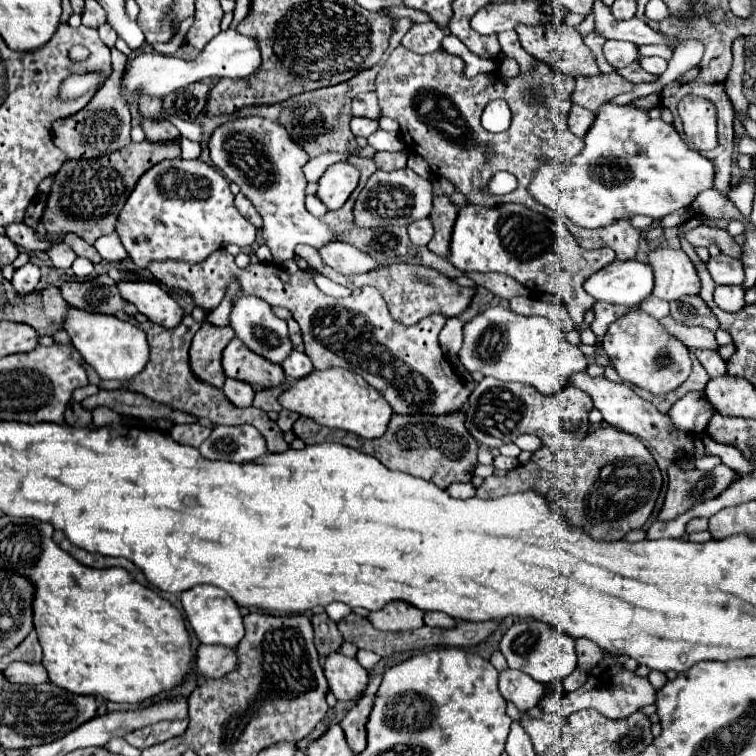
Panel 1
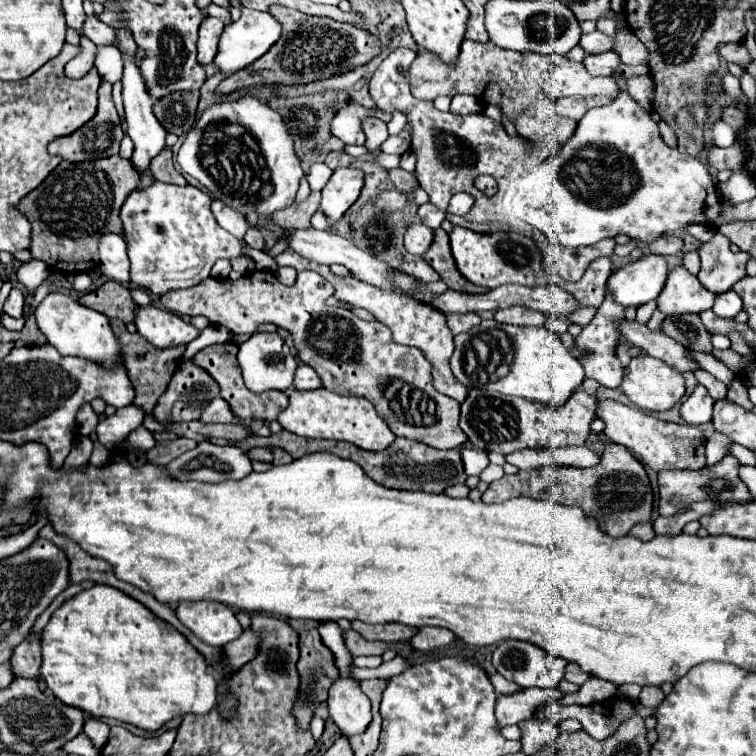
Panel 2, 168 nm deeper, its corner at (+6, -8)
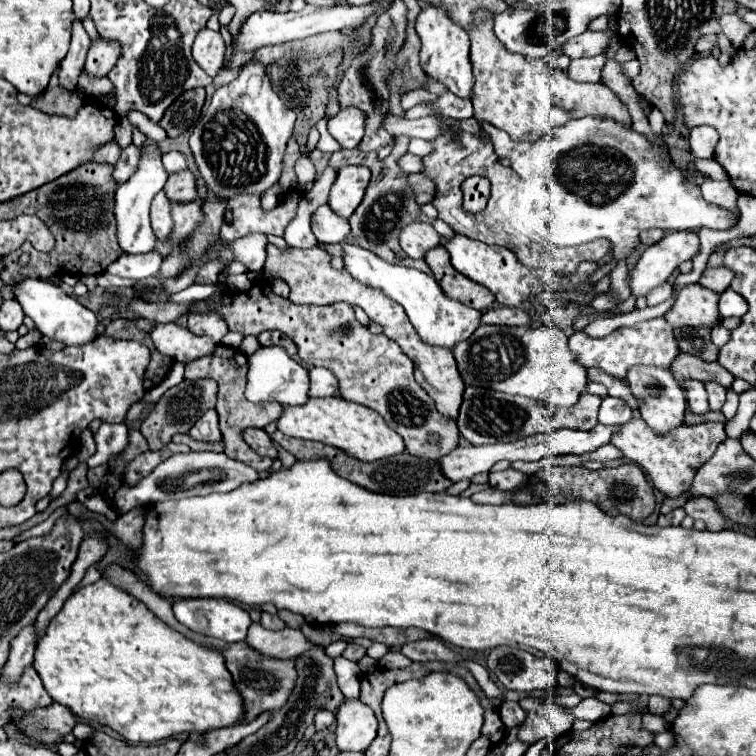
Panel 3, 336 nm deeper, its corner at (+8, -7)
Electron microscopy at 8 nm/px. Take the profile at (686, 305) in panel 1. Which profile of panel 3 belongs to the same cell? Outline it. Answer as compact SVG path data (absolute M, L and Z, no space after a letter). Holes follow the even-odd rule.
M678 328L674 330L674 336L682 352L696 354L698 358L708 360L708 362L718 360L720 350L712 344L708 328Z

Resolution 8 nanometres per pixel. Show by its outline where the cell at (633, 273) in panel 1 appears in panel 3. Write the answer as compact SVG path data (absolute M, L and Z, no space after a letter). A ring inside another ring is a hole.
M670 232L660 242L648 246L634 266L632 294L646 296L652 288L664 284L668 276L686 260L700 252L700 238L694 232Z

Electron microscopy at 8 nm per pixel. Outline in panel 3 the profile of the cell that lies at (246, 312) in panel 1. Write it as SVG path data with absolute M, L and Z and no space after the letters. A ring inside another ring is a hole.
M270 346L260 348L256 354L248 356L248 386L246 396L252 402L278 402L282 406L302 406L308 402L308 370L292 360L284 348Z

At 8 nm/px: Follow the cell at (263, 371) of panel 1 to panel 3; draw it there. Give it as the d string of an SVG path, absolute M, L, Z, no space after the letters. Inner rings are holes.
M220 346L220 352L216 352L216 356L204 356L192 364L186 366L184 378L186 380L200 380L200 378L214 378L218 382L218 402L216 402L216 412L220 418L220 432L222 432L222 444L224 444L224 454L240 460L252 468L256 468L258 472L270 470L272 468L272 460L266 456L258 456L242 438L242 432L246 428L264 428L266 424L278 420L282 416L282 406L276 402L262 402L262 404L254 404L250 400L246 400L244 396L244 388L246 388L246 372L248 372L248 362L246 362L246 354L238 348L230 348L230 346Z

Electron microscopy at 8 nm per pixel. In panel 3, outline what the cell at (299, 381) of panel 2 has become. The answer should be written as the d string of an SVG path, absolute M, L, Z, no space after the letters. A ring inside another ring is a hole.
M328 368L310 370L310 396L314 398L338 396L338 380Z

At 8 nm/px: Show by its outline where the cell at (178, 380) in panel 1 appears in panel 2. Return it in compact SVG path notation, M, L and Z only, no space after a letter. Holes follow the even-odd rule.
M116 319L116 321L112 321L110 325L112 325L112 329L116 331L116 335L118 335L118 339L120 339L120 345L122 345L122 349L124 349L124 355L126 355L124 365L126 365L128 377L130 377L130 381L132 381L132 387L134 387L134 391L136 391L134 405L136 405L138 409L142 409L144 413L152 413L154 407L156 407L156 403L158 403L158 399L160 399L160 395L166 391L166 387L168 387L168 383L170 383L170 379L172 379L172 373L174 373L174 369L178 367L178 361L182 359L186 347L184 347L184 345L178 345L178 347L170 347L170 349L158 349L158 347L154 347L150 341L146 341L142 335L138 335L138 333L132 335L132 333L128 333L122 321Z

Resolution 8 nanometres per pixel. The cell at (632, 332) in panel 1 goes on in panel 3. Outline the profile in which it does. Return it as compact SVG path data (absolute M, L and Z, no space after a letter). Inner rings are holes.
M632 368L628 372L628 386L640 404L640 414L644 422L658 434L664 436L670 430L684 424L686 396L670 370L664 368Z

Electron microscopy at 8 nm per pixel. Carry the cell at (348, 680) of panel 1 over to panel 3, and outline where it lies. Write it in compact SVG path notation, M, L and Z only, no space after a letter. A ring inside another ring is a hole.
M344 700L336 722L336 744L342 752L366 752L376 738L378 720L360 700Z

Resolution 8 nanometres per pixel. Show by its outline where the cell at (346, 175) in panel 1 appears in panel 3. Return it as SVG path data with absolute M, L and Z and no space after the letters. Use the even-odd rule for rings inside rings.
M366 166L340 168L338 178L330 190L330 200L328 200L330 208L342 218L350 218L364 198L370 176L372 172Z

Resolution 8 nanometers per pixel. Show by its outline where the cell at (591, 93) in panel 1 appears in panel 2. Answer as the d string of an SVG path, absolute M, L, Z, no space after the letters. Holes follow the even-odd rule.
M562 97L554 101L554 111L560 117L568 119L580 119L588 109L608 105L612 99L610 97Z

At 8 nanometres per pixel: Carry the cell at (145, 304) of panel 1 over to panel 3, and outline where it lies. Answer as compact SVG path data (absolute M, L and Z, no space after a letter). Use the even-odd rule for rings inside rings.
M158 324L150 332L156 348L164 354L174 358L176 362L188 364L192 360L198 360L202 356L210 356L216 352L220 342L208 338L208 336L196 336L188 328L178 324Z

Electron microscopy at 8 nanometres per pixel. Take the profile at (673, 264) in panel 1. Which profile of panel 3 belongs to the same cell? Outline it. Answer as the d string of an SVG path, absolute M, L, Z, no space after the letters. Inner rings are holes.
M700 284L684 286L676 292L676 304L666 314L666 320L672 328L714 328L720 324L718 294L708 288L700 288Z

